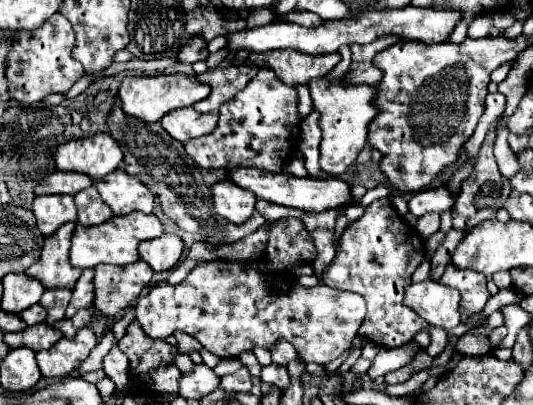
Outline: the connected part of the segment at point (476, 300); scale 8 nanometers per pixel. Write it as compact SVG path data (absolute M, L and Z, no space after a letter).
M448 264L440 282L460 290L460 294L462 294L460 312L468 312L468 314L480 312L490 298L490 292L486 290L486 276L482 276L478 272L456 270L452 264Z

